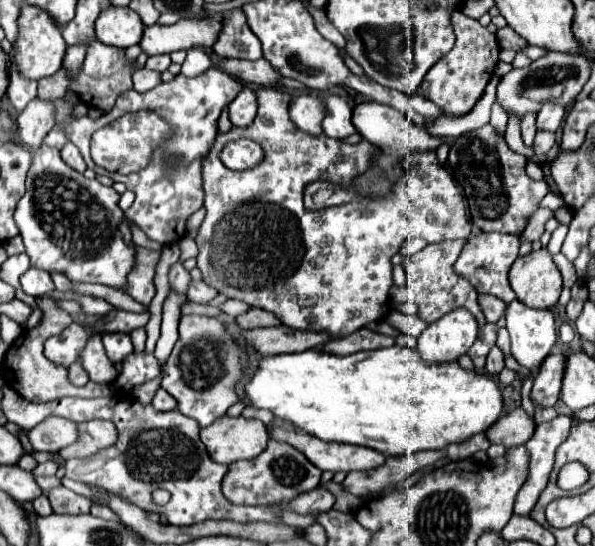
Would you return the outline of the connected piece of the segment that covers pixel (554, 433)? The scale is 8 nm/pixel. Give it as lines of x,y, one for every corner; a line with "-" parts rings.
560,414
554,420
540,424
534,436
526,442
526,448
530,450
530,474
516,496
514,514
530,516
540,492
548,484
548,476
554,466
556,448
566,440
570,426
572,426
570,416

